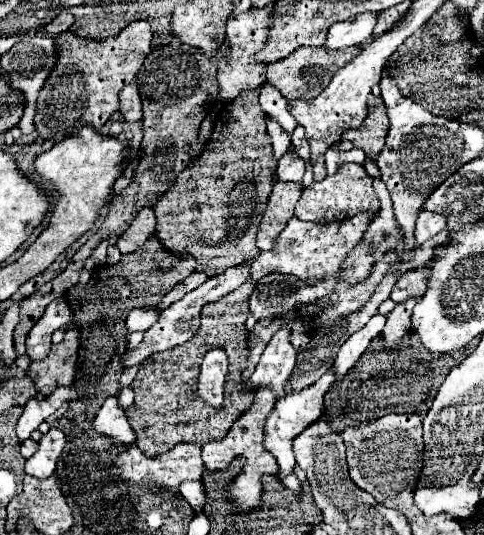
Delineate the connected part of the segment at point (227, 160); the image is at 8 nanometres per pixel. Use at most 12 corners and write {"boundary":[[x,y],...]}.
{"boundary":[[258,89],[154,207],[208,277],[260,255],[276,161]]}

